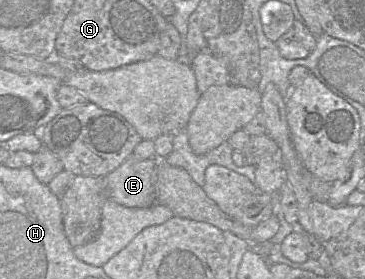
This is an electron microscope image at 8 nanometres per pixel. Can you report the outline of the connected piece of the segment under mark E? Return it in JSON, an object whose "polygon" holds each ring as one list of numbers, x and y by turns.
{"polygon":[[133,156,103,177,75,176,61,195,60,206,65,235,72,246,85,245,95,238,101,224,101,209,106,199,127,208,147,208,156,203,155,180,158,159,140,160]]}

